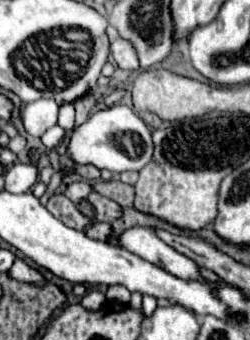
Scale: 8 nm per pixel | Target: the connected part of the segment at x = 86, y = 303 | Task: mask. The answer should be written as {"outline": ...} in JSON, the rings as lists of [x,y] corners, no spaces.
{"outline":[[[93,290],[93,292],[89,292],[89,294],[85,294],[85,296],[83,296],[81,304],[83,304],[83,308],[85,308],[85,310],[99,310],[99,308],[101,308],[101,304],[103,304],[105,300],[107,300],[107,298],[105,298],[105,294],[101,294],[99,290]]]}

